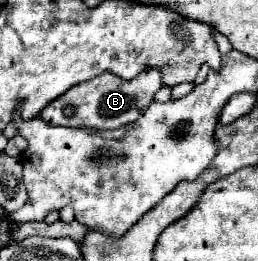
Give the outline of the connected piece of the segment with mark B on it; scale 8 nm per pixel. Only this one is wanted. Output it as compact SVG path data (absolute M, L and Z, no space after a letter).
M144 69L138 77L124 81L116 75L98 75L96 79L78 83L72 91L66 91L60 99L54 99L52 105L44 107L40 117L48 125L62 127L88 127L88 129L118 129L132 123L138 117L138 111L148 107L154 101L154 93L162 87L162 73L156 69Z

